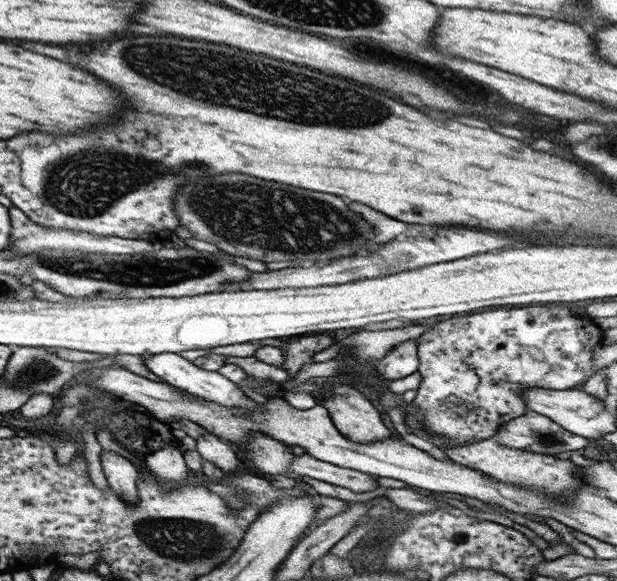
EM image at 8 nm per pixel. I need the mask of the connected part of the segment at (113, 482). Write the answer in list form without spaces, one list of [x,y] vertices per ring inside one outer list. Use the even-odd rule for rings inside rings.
[[[103,449],[100,452],[101,469],[111,490],[126,503],[136,503],[136,474],[134,464],[118,453]]]

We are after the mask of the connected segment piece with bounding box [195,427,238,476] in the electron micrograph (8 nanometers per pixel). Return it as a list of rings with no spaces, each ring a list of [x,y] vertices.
[[[201,427],[201,436],[195,439],[195,452],[198,452],[203,461],[216,466],[226,475],[232,475],[237,468],[237,457],[231,445],[221,442],[214,434]]]

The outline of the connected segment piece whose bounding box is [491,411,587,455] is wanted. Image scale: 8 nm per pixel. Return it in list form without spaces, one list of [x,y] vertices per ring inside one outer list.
[[[533,411],[504,422],[491,437],[505,448],[549,455],[577,451],[587,444],[586,438],[563,430],[550,418]]]

